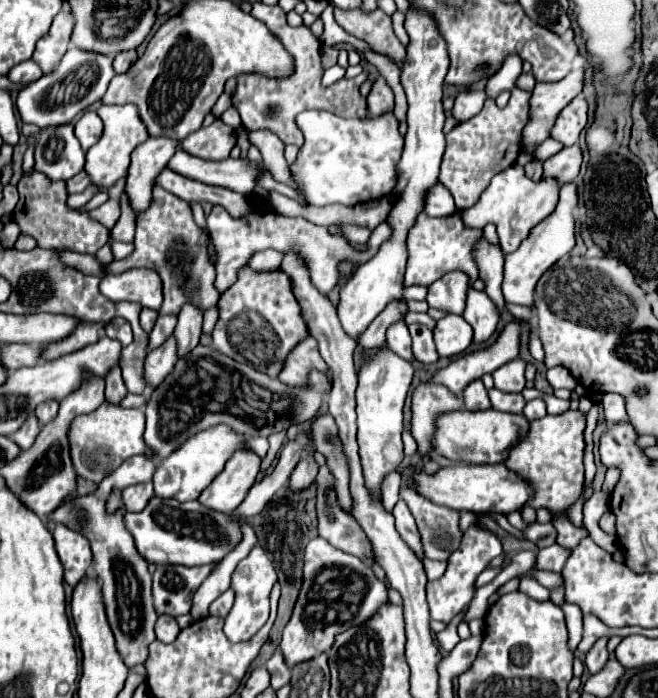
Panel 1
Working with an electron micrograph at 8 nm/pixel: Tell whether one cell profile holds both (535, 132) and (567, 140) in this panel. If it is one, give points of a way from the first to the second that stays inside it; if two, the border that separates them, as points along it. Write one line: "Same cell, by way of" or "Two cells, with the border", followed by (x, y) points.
Two cells, with the border (551, 137), (551, 129), (554, 127), (558, 114), (576, 96), (582, 93)

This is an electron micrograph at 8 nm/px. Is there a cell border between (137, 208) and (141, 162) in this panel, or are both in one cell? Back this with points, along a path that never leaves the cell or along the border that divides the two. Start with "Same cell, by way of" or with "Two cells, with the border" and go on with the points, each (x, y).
Same cell, by way of (143, 181)

